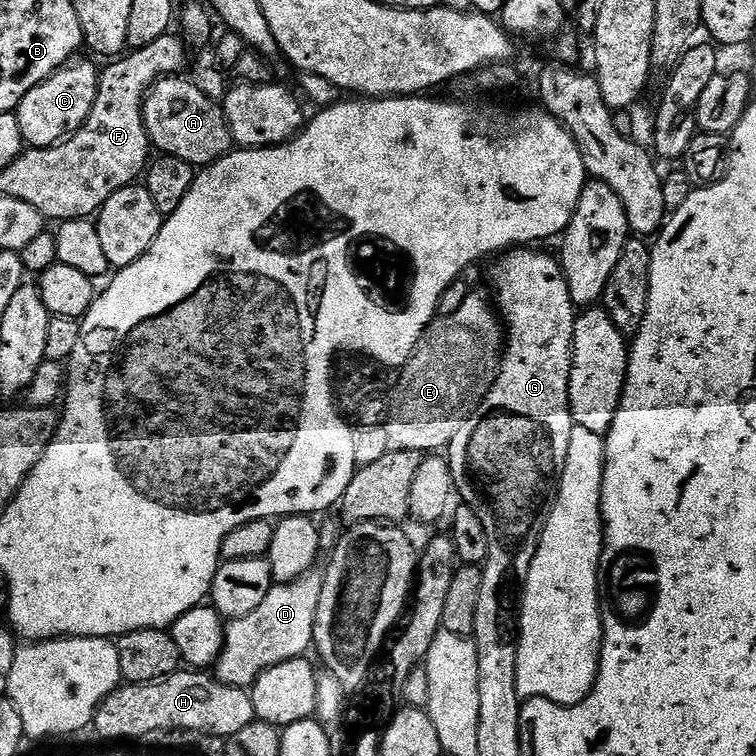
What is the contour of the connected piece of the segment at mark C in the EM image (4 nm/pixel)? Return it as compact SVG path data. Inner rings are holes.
M76 58L43 80L14 110L22 138L28 148L54 148L65 137L72 136L86 122L98 94L100 72L88 60Z

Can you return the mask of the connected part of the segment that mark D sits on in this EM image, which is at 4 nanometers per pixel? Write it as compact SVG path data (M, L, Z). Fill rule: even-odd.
M320 570L308 572L292 584L276 584L270 590L270 594L266 594L262 606L258 606L258 610L254 610L254 614L246 614L246 618L231 621L224 630L224 649L220 651L220 657L217 658L214 665L216 679L230 686L251 689L254 681L266 670L287 660L301 659L307 653L304 651L307 648L309 651L314 644L312 635L316 625L318 602L322 598L323 585L324 573Z

